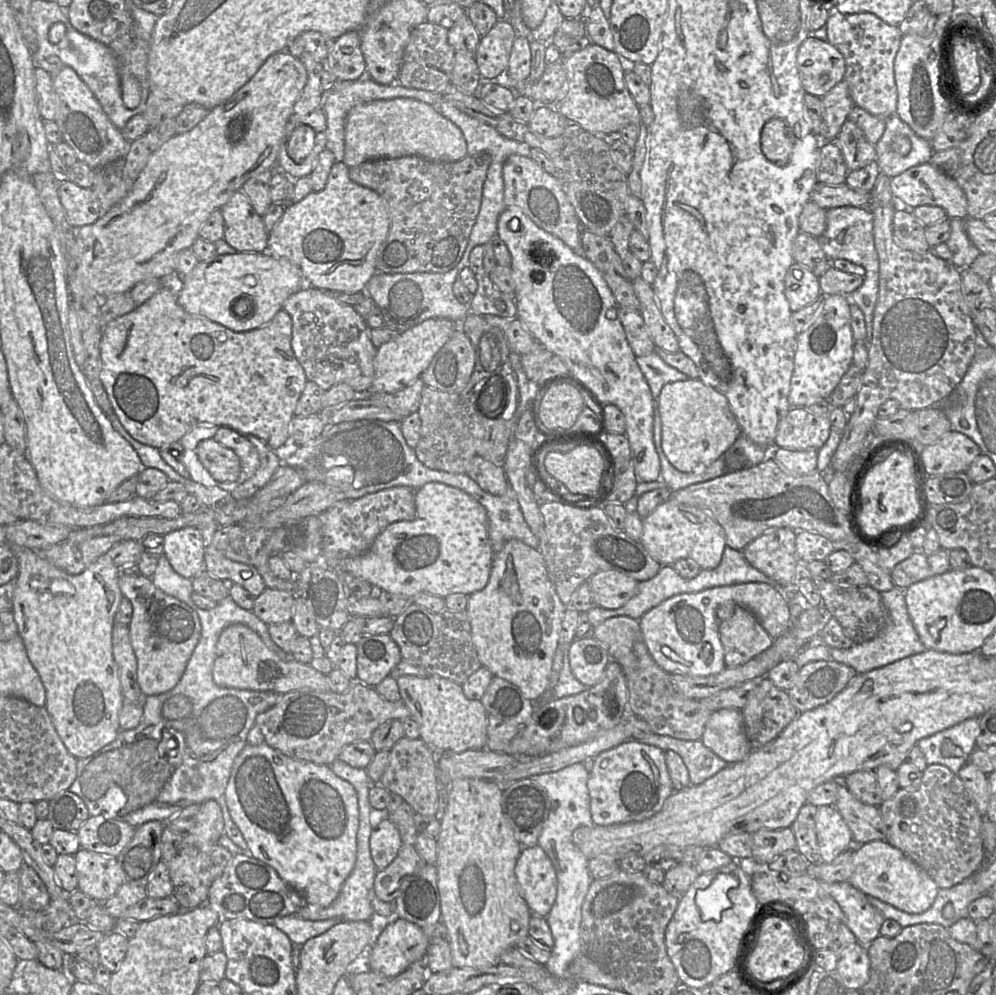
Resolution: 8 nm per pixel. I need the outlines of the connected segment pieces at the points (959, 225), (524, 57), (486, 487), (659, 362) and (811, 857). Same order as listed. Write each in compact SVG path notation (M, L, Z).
M950 219L950 236L945 244L948 246L952 258L951 263L957 268L969 268L980 255L964 230L964 219Z
M517 36L513 42L506 72L495 80L502 85L527 81L531 73L531 60L530 42Z
M475 456L472 459L467 475L484 491L492 495L502 496L507 491L508 482L503 466L494 464L480 456Z
M656 352L636 357L636 362L657 401L662 388L671 382L684 381L688 377L677 369L666 364Z
M806 803L790 827L795 836L796 850L810 864L821 862L815 825L816 811L817 806Z

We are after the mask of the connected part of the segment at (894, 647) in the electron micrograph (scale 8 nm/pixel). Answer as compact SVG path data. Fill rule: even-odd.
M893 587L880 593L880 596L886 608L886 624L883 630L875 638L854 643L848 649L828 648L834 661L852 667L857 673L865 673L926 650L908 614L904 590Z

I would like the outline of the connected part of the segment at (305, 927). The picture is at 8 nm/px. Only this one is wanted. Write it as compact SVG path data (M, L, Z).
M286 916L278 919L274 926L284 932L293 944L302 946L309 939L325 933L340 922L342 920L338 918L311 921L300 919L297 916Z

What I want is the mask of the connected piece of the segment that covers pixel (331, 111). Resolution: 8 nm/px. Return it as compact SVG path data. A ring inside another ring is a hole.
M362 77L358 80L338 81L332 88L324 91L324 99L321 109L324 111L327 120L326 149L333 152L336 161L343 162L345 153L345 130L347 113L353 107L360 104L375 100L386 100L393 98L413 98L434 106L436 109L439 103L443 101L435 92L432 91L407 88L398 84L397 82L389 85L383 85L375 82L370 77Z

